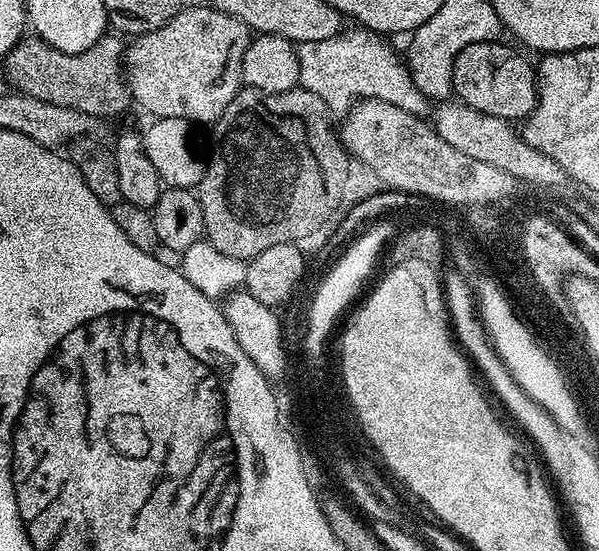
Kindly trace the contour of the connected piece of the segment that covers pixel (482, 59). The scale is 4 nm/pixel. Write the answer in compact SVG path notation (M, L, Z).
M495 39L464 47L454 61L450 84L453 96L468 108L518 123L534 110L538 102L536 69L513 49L513 44L501 45L500 42Z

